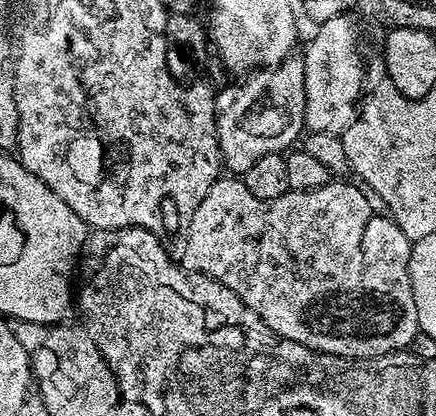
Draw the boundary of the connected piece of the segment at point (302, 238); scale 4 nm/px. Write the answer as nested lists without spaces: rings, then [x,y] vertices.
[[[218,178],[212,189],[204,193],[200,205],[196,205],[190,217],[190,223],[181,240],[183,241],[181,266],[198,275],[207,275],[209,279],[215,279],[217,283],[230,289],[244,305],[248,305],[248,309],[252,309],[252,313],[260,316],[264,325],[275,331],[280,339],[296,341],[313,351],[339,355],[345,359],[375,359],[393,351],[407,350],[420,333],[416,317],[416,301],[412,301],[412,281],[408,273],[412,241],[400,229],[400,225],[394,223],[389,214],[374,215],[375,204],[371,196],[357,182],[354,182],[355,184],[342,182],[346,181],[331,181],[315,191],[289,190],[272,201],[260,201],[260,197],[252,197],[252,193],[248,193],[248,185],[244,185],[241,178]]]

